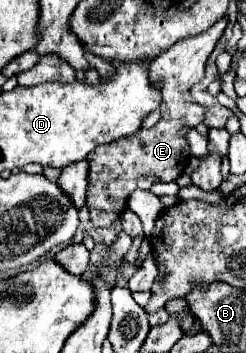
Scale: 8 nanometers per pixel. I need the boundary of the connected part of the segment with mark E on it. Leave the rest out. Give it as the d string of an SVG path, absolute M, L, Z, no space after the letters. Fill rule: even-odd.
M228 20L216 22L210 30L200 36L192 36L176 42L172 48L154 58L148 66L152 86L158 86L162 102L160 112L162 118L152 128L140 128L138 134L132 134L126 140L118 140L106 146L98 146L88 154L88 190L86 190L86 206L90 210L90 222L94 228L108 228L126 208L128 196L142 188L150 190L156 182L174 182L190 160L190 148L186 134L182 128L196 128L206 120L206 110L196 104L190 96L190 88L204 78L204 66L208 56L212 54L216 42L220 40Z

